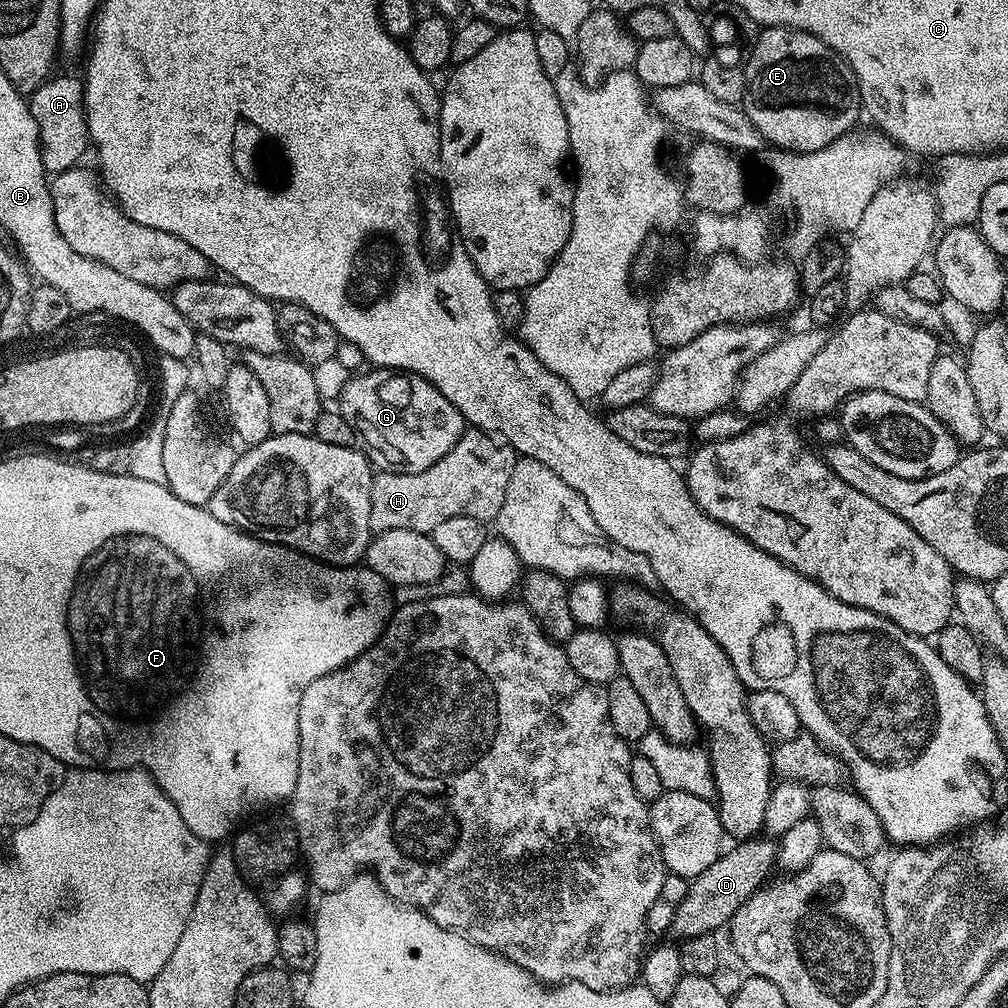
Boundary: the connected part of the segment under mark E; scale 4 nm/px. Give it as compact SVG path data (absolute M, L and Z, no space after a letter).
M765 27L759 38L750 45L748 64L743 65L746 78L744 113L758 128L758 134L773 149L785 152L813 152L830 146L839 136L853 131L856 119L862 116L860 87L851 68L827 48L816 36L799 32L797 28Z

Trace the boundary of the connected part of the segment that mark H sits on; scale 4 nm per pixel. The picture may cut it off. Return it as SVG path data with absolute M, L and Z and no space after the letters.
M469 427L458 442L434 466L421 472L382 472L377 471L372 478L370 494L370 526L373 533L386 530L418 530L431 533L446 518L458 515L469 515L485 522L495 521L498 510L502 510L502 498L506 498L506 486L510 486L510 474L514 474L514 466L518 454L509 444L501 442L495 435L482 432L478 428Z

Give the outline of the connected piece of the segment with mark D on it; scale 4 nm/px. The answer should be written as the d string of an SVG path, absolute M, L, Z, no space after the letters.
M764 836L739 841L732 850L727 849L715 860L713 866L689 881L686 896L675 911L669 935L677 940L689 940L706 933L717 933L732 920L732 916L744 905L753 893L767 883L771 870L777 863L777 843Z

